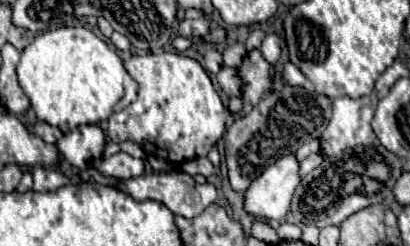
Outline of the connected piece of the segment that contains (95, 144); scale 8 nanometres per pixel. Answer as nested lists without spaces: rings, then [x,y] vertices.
[[[81,125],[69,133],[65,133],[57,141],[57,149],[61,151],[63,159],[71,165],[83,169],[93,161],[101,159],[105,147],[105,133],[99,125]]]

